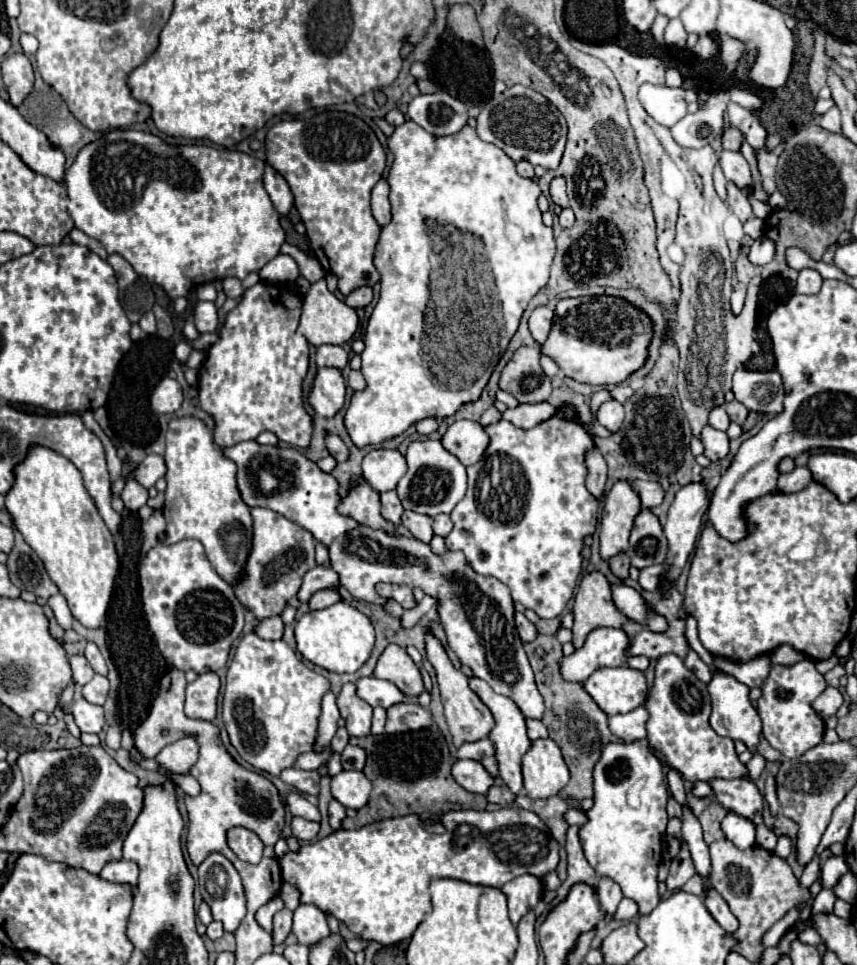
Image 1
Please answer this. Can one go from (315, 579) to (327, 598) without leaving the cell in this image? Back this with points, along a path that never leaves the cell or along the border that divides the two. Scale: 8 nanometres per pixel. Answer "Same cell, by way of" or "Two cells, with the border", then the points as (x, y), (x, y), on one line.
Two cells, with the border (308, 603), (309, 599), (311, 599), (311, 597), (317, 591), (330, 589), (331, 587), (338, 588)

